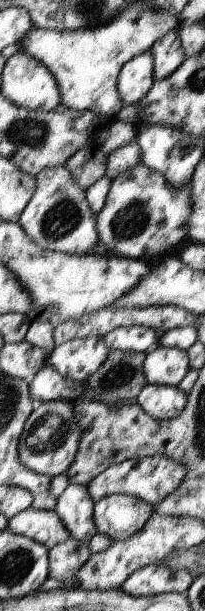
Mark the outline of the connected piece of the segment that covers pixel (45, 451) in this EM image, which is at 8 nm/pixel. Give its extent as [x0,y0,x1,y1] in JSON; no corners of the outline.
[18,400,80,478]

